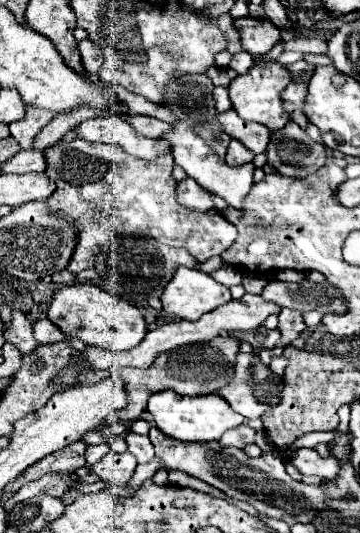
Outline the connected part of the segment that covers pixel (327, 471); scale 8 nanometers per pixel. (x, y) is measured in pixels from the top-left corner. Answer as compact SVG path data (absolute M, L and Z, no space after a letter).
M307 448L297 450L291 456L291 464L303 476L321 476L325 480L337 478L337 470L339 470L339 462L335 462L335 458L319 456L315 450L307 450Z

